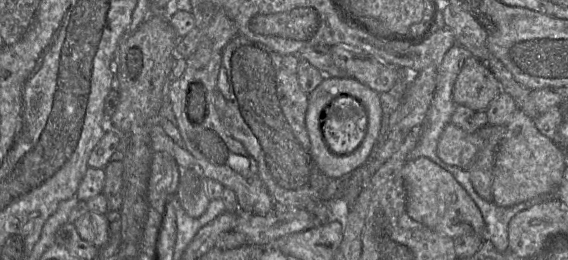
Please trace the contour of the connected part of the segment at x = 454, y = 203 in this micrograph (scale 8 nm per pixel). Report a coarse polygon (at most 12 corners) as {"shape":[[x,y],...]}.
{"shape":[[430,159],[405,162],[406,210],[451,238],[483,236],[480,210]]}

